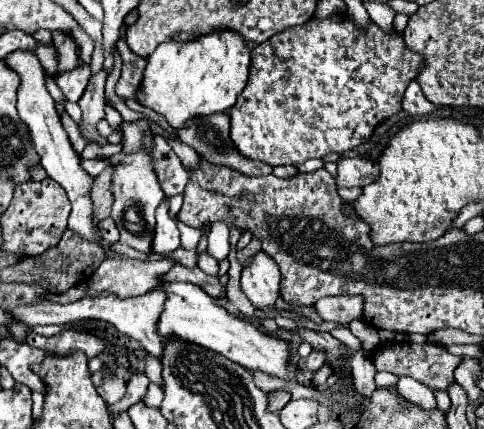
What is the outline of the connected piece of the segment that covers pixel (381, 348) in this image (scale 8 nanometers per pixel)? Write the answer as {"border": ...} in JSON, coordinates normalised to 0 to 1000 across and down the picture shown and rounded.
{"border":[[[787,797],[767,821],[767,844],[779,867],[812,867],[816,876],[849,876],[862,890],[878,895],[890,909],[915,909],[940,890],[936,867],[952,848],[948,830],[924,821],[924,811],[907,802],[853,802],[853,797]]]}

